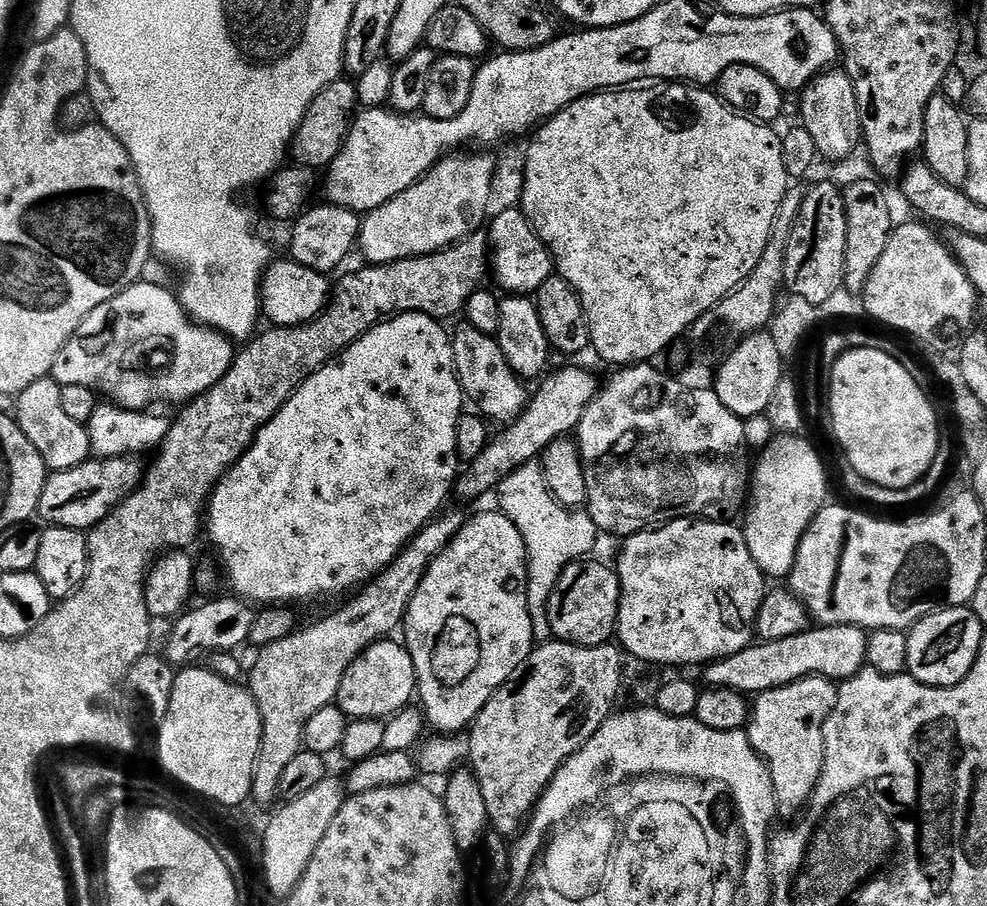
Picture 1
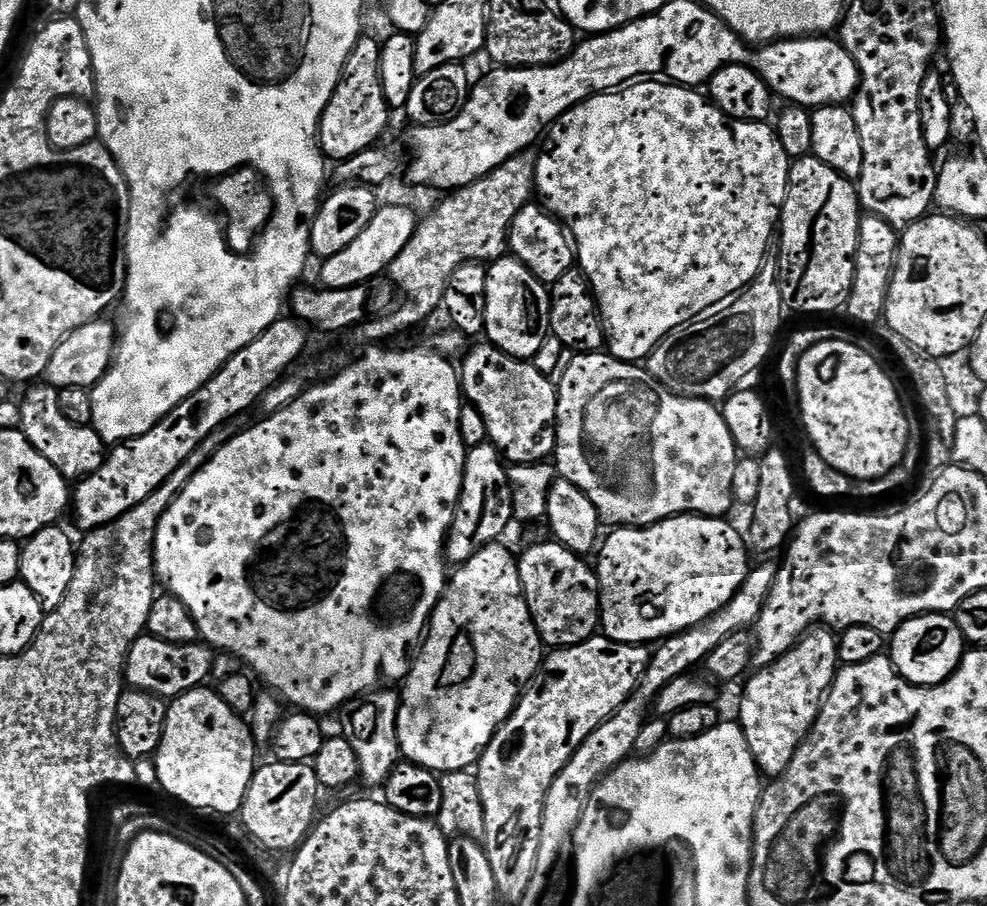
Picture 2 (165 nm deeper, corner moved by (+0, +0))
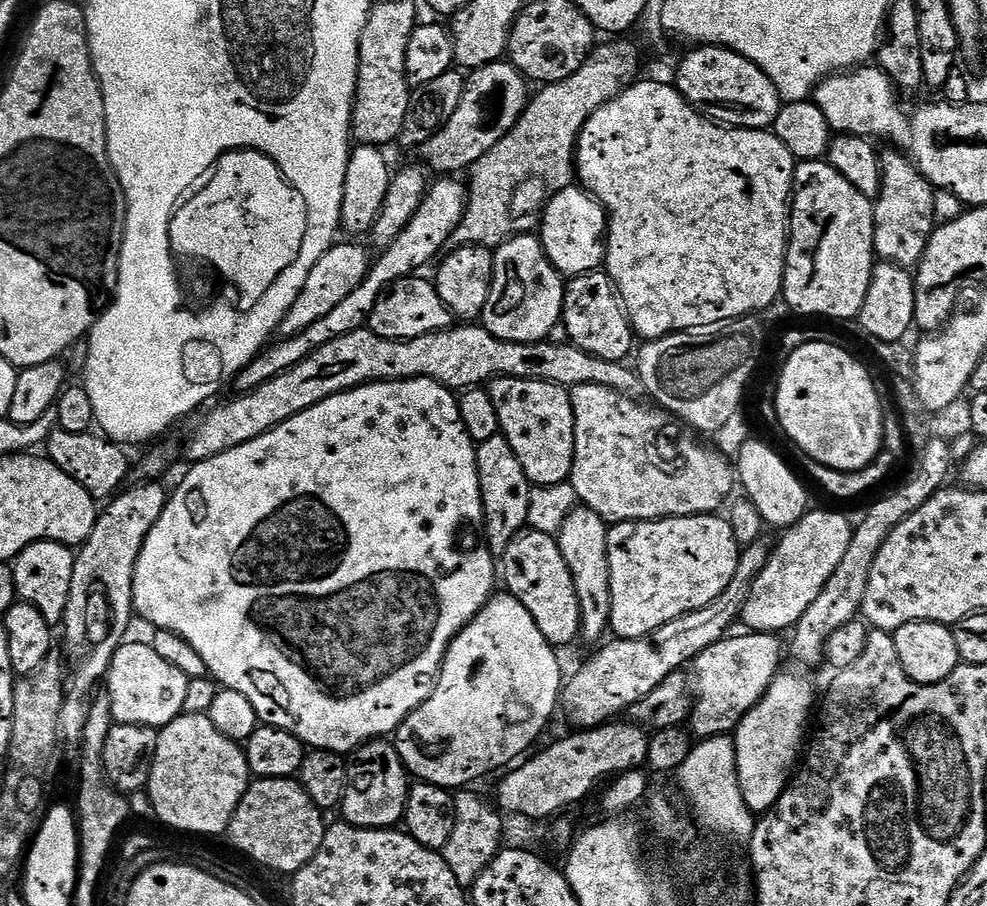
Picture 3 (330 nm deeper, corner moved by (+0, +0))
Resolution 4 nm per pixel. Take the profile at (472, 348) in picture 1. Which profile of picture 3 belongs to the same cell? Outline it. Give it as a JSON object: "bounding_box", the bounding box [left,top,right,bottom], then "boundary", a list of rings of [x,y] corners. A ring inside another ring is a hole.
{"bounding_box":[487,376,574,487],"boundary":[[[513,376],[495,377],[487,385],[487,389],[490,398],[494,398],[494,410],[498,410],[499,435],[510,442],[510,450],[514,450],[518,462],[522,462],[522,470],[526,470],[528,481],[535,487],[552,487],[565,483],[571,477],[574,462],[574,410],[571,391],[560,384]]]}

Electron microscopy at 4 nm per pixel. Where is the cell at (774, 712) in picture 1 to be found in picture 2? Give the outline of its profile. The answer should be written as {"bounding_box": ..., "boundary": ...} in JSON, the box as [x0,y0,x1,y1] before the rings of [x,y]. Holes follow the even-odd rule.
{"bounding_box":[738,630,839,777],"boundary":[[[813,630],[769,668],[753,671],[747,677],[749,680],[740,700],[738,723],[750,746],[750,754],[765,777],[781,776],[786,766],[790,766],[798,746],[802,746],[818,718],[839,664],[837,633]]]}

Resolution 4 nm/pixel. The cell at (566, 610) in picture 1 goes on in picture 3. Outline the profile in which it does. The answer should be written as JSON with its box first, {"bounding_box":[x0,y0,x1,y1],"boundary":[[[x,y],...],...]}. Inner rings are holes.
{"bounding_box":[502,530,581,650],"boundary":[[[533,530],[518,533],[502,557],[502,584],[508,587],[505,588],[507,595],[518,598],[518,602],[530,610],[530,618],[538,622],[538,630],[542,630],[557,649],[563,650],[567,644],[581,639],[578,590],[574,590],[570,566],[566,566],[566,558],[562,558],[555,535]]]}

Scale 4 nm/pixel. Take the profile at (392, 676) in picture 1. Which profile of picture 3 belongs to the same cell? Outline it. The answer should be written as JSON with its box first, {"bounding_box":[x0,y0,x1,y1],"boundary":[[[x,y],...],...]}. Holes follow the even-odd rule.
{"bounding_box":[339,738,410,828],"boundary":[[[381,738],[372,740],[357,748],[348,766],[348,788],[344,791],[344,801],[339,811],[344,812],[343,823],[353,824],[359,828],[394,828],[404,819],[404,807],[410,787],[410,773],[405,768],[402,758],[396,753],[395,743]]]}

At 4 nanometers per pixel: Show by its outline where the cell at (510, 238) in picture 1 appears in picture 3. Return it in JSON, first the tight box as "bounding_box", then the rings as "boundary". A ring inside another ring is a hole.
{"bounding_box":[538,186,608,278],"boundary":[[[573,186],[554,194],[540,217],[538,235],[548,261],[565,278],[595,272],[604,263],[608,217],[596,197],[583,186]]]}

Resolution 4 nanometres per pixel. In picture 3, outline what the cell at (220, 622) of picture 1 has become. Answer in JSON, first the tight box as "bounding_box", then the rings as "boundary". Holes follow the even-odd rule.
{"bounding_box":[106,641,189,727],"boundary":[[[125,641],[115,652],[106,677],[112,719],[122,725],[164,727],[184,712],[189,682],[182,670],[159,657],[151,643]]]}

